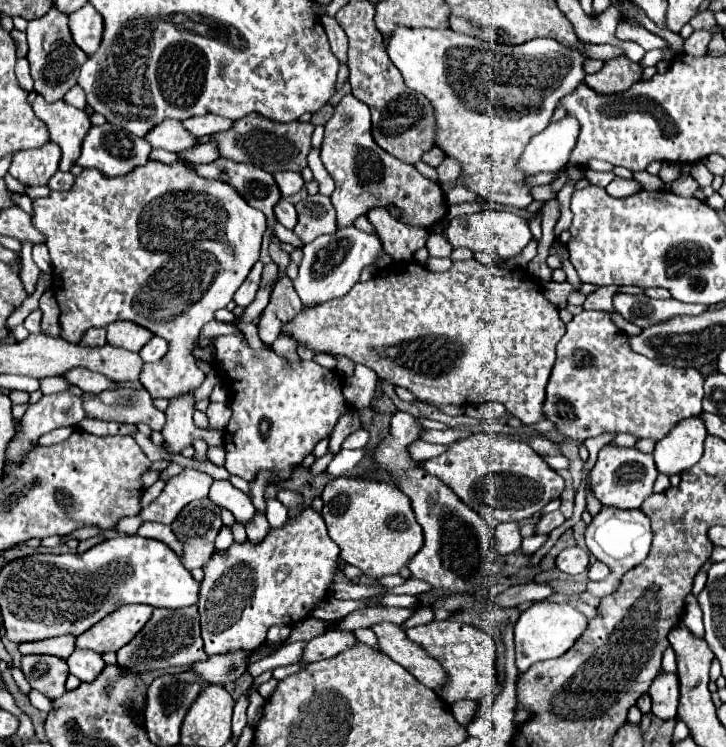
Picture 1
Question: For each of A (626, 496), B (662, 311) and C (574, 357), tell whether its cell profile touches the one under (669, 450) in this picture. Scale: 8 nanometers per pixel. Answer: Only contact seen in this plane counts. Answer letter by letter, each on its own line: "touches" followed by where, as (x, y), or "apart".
A: touches (655, 463)
B: apart
C: touches (675, 425)

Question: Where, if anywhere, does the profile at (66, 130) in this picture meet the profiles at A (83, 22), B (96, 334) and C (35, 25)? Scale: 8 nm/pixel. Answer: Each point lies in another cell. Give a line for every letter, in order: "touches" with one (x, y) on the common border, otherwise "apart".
A: apart
B: apart
C: touches (46, 98)

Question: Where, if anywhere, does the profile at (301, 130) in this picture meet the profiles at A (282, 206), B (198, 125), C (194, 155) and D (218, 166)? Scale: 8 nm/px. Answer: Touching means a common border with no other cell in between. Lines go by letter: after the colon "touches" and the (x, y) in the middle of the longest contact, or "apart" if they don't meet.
A: apart
B: touches (223, 129)
C: touches (217, 148)
D: touches (247, 163)

